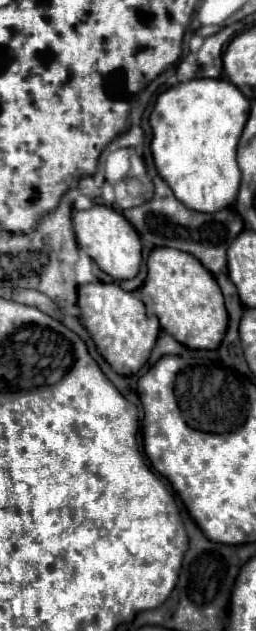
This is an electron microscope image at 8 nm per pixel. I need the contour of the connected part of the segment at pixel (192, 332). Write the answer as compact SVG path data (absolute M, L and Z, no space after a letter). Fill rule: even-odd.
M169 247L153 249L147 259L147 277L139 293L149 315L155 315L163 331L175 337L179 343L191 349L219 347L227 329L223 295L213 275L205 271L205 267L201 267L193 255Z

